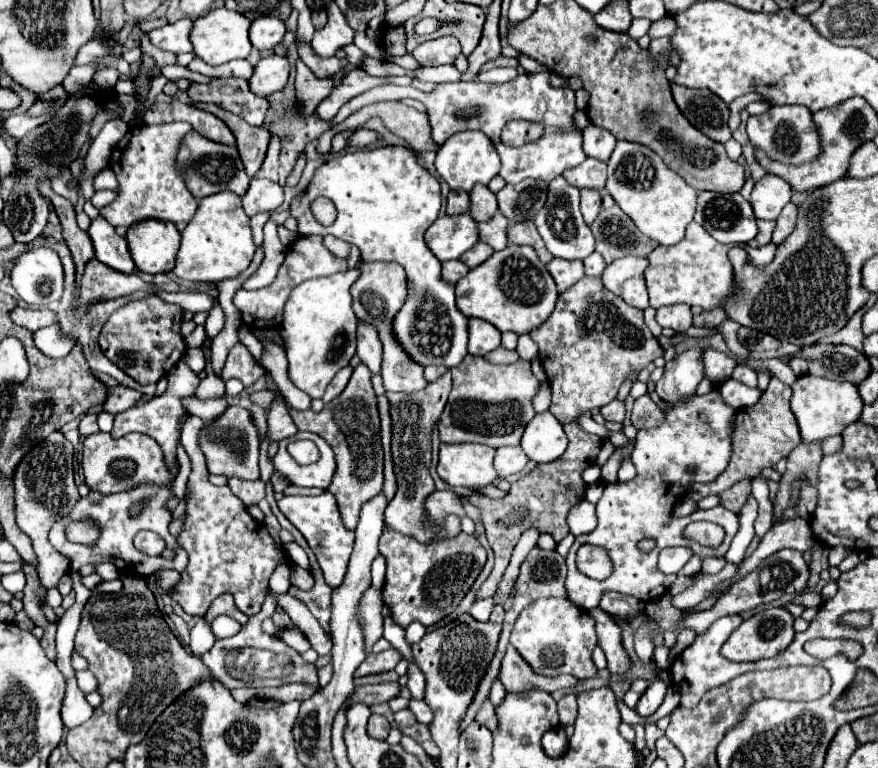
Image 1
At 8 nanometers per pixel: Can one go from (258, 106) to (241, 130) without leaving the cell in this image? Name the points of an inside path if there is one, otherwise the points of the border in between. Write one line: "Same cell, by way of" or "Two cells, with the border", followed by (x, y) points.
Two cells, with the border (194, 102), (218, 105), (225, 111), (230, 111), (232, 114), (243, 118), (249, 125), (264, 126)

